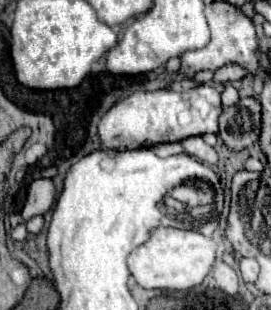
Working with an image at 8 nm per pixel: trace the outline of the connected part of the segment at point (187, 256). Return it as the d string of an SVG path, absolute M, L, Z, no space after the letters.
M158 227L152 237L136 247L128 255L128 269L136 283L144 289L170 289L170 291L188 291L198 287L204 277L210 273L216 257L216 241L204 237L198 231L182 231Z

